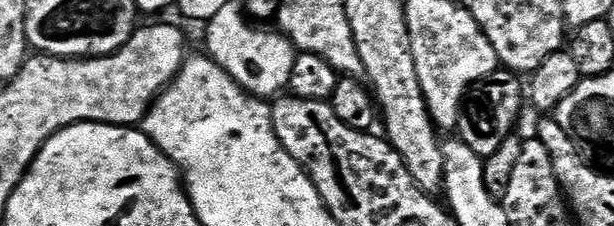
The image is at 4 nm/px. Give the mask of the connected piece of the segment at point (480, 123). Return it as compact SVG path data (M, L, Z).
M497 70L471 85L460 100L457 136L465 142L465 146L469 146L469 150L473 150L473 154L484 158L491 156L493 150L497 150L497 146L501 146L501 142L505 142L505 138L509 138L516 131L515 123L519 120L519 111L522 110L523 104L525 108L525 84L519 80L522 79L514 72Z

